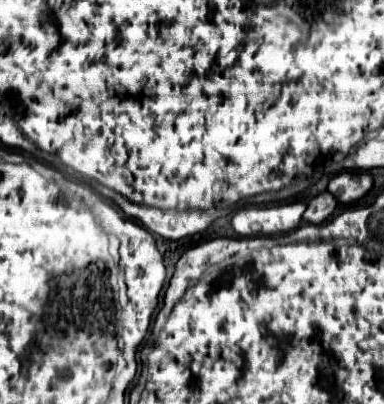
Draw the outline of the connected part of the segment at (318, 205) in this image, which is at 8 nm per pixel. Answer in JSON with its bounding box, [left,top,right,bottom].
[303,191,337,225]

